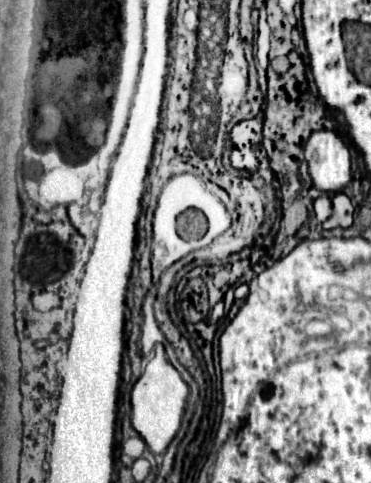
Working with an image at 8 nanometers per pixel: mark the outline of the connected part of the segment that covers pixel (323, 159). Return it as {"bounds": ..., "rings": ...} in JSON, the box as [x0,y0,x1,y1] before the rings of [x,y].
{"bounds":[306,131,350,193],"rings":[[[314,131],[306,141],[306,161],[314,187],[336,193],[350,181],[350,151],[344,139],[332,131]]]}

